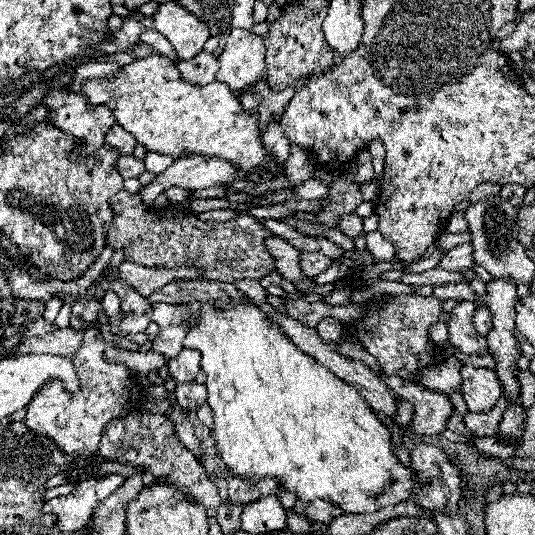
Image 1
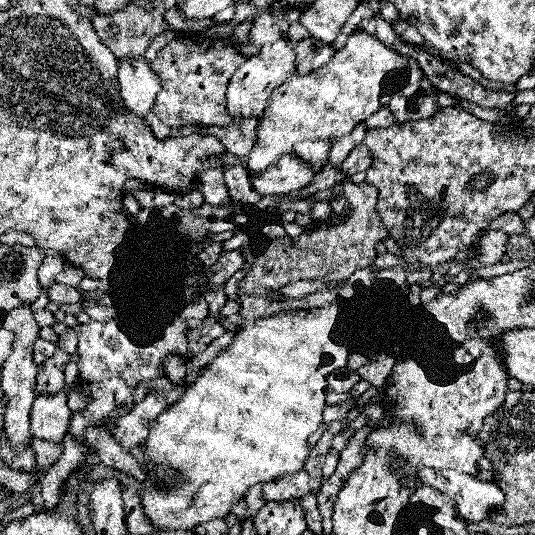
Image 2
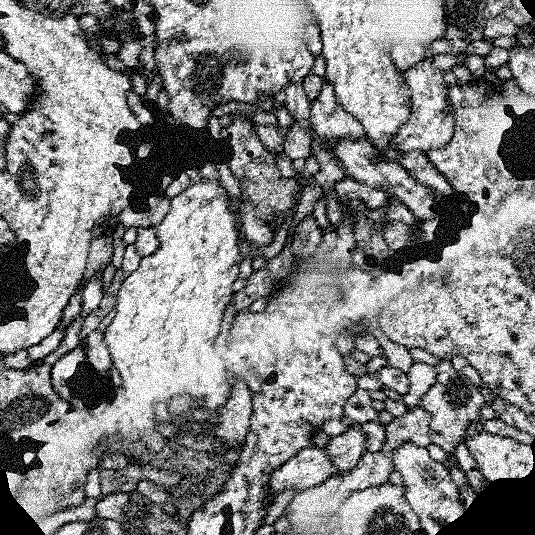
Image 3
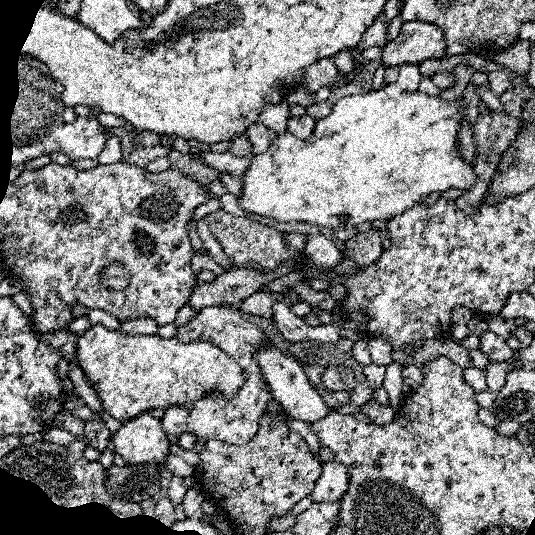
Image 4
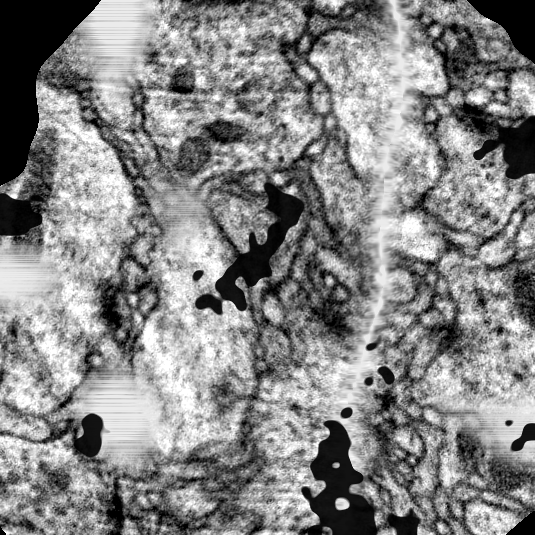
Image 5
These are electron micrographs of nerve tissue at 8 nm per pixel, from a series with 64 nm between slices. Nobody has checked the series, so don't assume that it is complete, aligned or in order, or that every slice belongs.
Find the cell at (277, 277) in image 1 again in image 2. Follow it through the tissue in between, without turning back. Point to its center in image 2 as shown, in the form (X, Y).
(230, 287)

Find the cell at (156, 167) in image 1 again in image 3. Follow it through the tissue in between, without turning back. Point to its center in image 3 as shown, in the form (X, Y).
(312, 85)

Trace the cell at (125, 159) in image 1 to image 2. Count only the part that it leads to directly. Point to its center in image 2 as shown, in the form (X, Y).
(358, 160)

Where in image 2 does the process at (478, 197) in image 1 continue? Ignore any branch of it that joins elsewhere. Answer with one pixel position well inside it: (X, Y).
(23, 238)

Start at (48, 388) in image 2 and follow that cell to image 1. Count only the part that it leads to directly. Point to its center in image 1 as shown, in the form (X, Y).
(463, 336)

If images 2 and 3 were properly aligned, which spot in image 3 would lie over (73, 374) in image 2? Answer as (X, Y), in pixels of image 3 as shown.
(328, 423)

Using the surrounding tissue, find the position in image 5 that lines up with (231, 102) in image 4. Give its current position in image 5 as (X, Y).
(110, 235)

